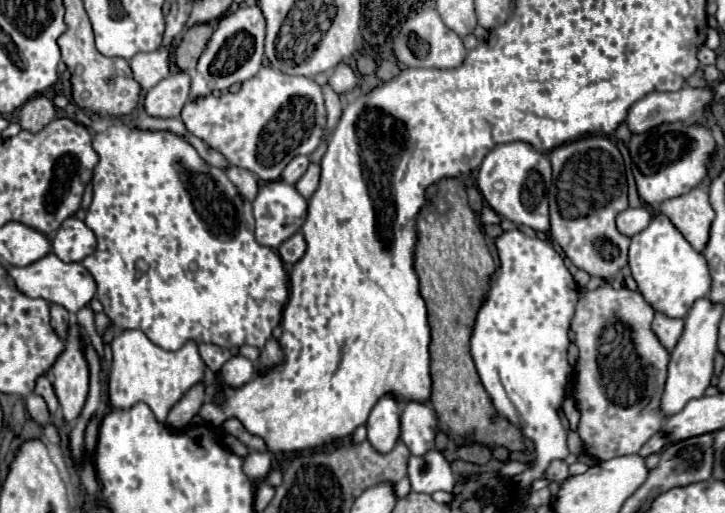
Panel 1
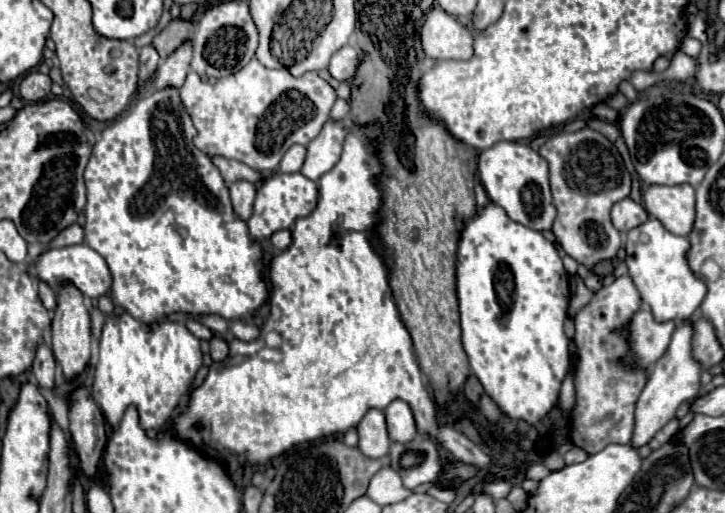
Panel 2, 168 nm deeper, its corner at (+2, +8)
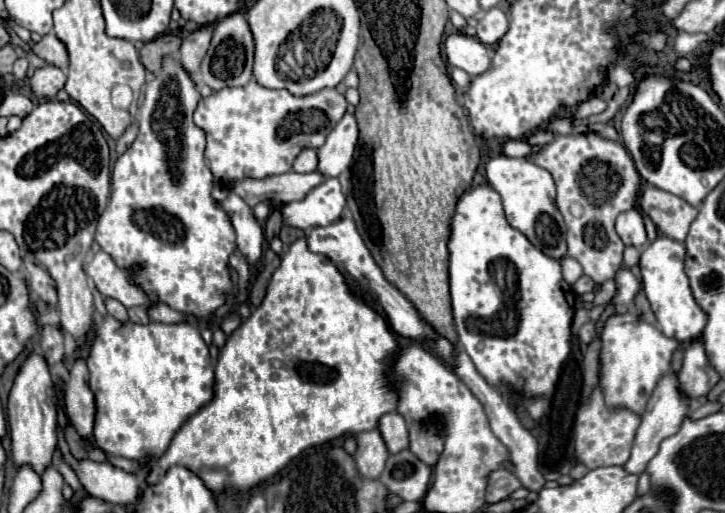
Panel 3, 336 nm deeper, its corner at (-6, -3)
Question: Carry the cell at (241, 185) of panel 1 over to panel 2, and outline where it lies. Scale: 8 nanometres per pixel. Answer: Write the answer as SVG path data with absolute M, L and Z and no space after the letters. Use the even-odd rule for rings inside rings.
M235 181L233 185L229 185L229 193L231 193L231 203L233 203L235 213L247 221L253 211L255 185L249 181Z

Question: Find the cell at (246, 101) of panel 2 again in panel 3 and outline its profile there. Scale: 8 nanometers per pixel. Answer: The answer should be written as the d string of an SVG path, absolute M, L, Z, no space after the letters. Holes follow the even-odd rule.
M251 80L245 86L223 88L207 98L201 98L201 102L193 112L193 120L207 134L205 162L213 172L213 182L215 186L227 188L233 180L243 180L245 176L253 180L261 180L267 176L289 172L293 160L303 148L317 150L323 146L327 134L337 126L345 110L347 110L347 100L335 88L325 88L311 96L293 96L287 90L269 90L259 86L255 80Z

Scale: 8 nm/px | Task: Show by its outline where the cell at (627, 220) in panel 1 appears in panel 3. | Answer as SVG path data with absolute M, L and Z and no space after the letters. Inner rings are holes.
M631 208L623 214L617 216L615 222L615 230L619 234L619 238L623 240L623 244L627 246L645 246L647 244L647 234L645 234L645 226L643 226L643 216L637 208Z

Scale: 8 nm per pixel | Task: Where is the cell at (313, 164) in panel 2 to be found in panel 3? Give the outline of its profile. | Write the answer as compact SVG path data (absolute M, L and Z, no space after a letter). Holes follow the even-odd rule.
M345 112L341 122L331 130L325 144L317 150L319 172L325 176L339 176L349 168L357 146L357 122L355 116Z

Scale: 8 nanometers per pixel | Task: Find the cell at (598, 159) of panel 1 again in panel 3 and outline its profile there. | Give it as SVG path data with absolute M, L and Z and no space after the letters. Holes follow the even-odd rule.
M595 132L555 136L543 144L527 160L545 168L557 186L557 208L561 210L567 226L567 256L575 258L583 274L595 284L603 284L613 278L623 264L621 238L615 232L615 218L635 206L639 194L639 172L619 140L601 138Z

